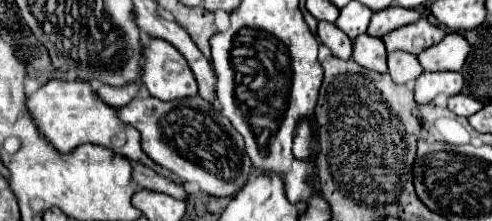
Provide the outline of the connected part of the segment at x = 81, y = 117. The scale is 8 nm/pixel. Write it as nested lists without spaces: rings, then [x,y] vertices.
[[[52,79],[28,97],[26,107],[30,111],[32,121],[36,123],[38,131],[40,131],[40,135],[60,153],[70,153],[78,145],[84,145],[84,143],[96,143],[96,145],[108,147],[114,153],[124,155],[128,159],[140,159],[144,165],[152,167],[156,173],[160,173],[164,177],[172,177],[172,181],[180,183],[180,179],[176,179],[176,175],[168,175],[168,171],[160,171],[152,163],[152,159],[148,159],[144,155],[144,151],[140,151],[140,139],[138,139],[140,133],[134,127],[128,127],[126,123],[120,123],[116,119],[116,109],[102,103],[94,95],[90,85],[84,83],[84,81],[58,81],[58,79]]]

